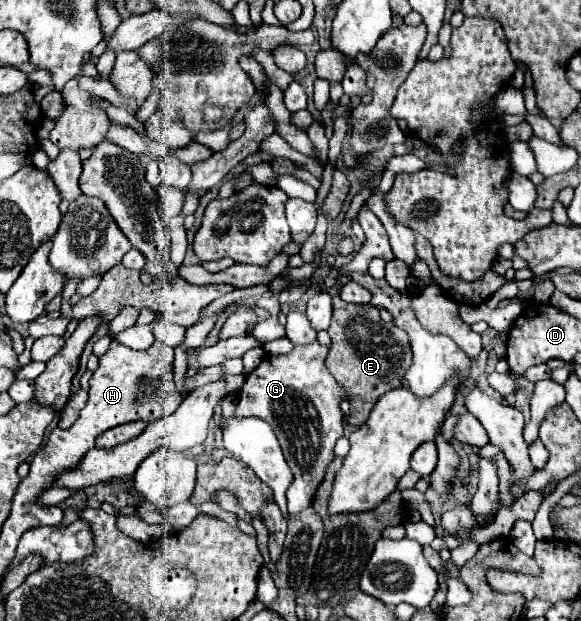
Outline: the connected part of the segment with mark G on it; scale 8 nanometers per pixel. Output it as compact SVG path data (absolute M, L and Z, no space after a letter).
M315 340L307 346L295 346L289 354L267 354L247 376L235 410L239 416L257 416L271 424L285 460L295 474L295 480L287 490L289 514L295 518L311 506L315 490L323 482L329 462L335 458L333 446L337 438L343 436L341 400L351 398L345 388L327 372L327 352L329 346L323 346L319 340Z

